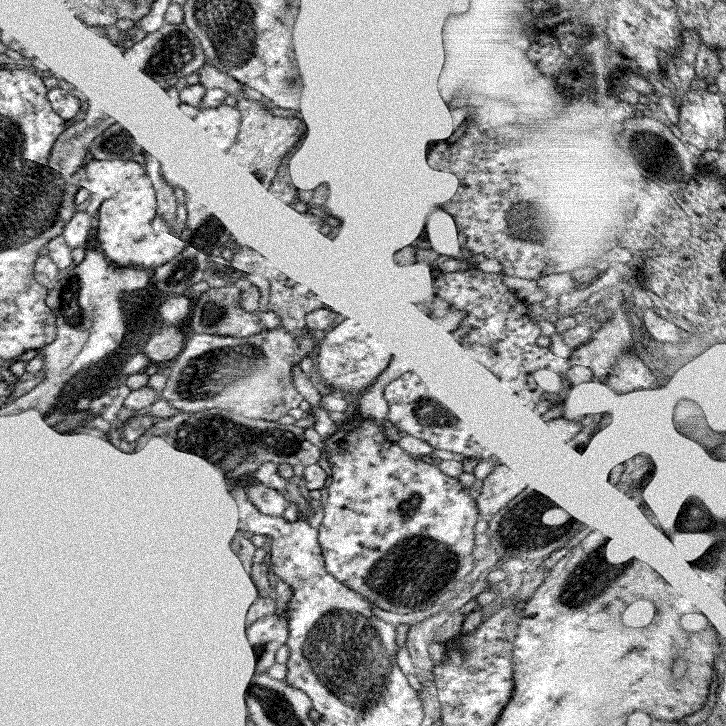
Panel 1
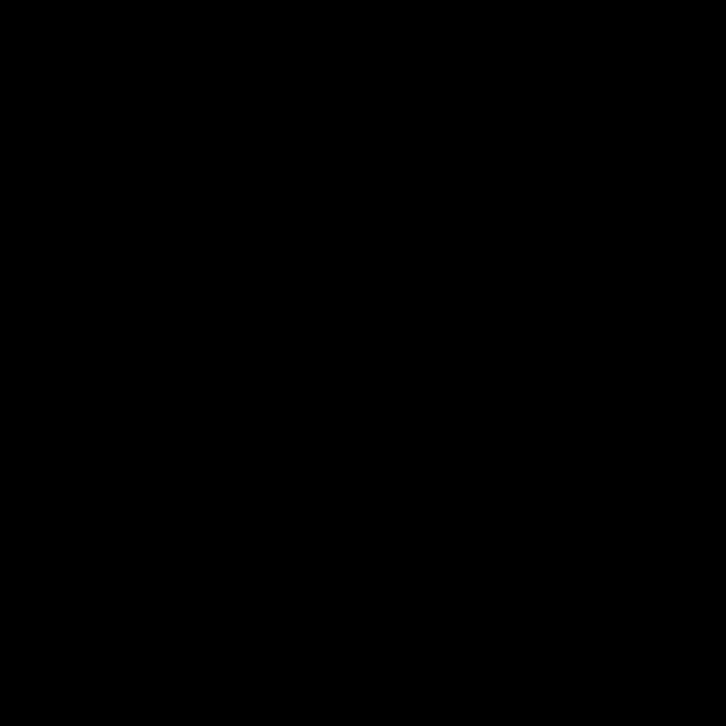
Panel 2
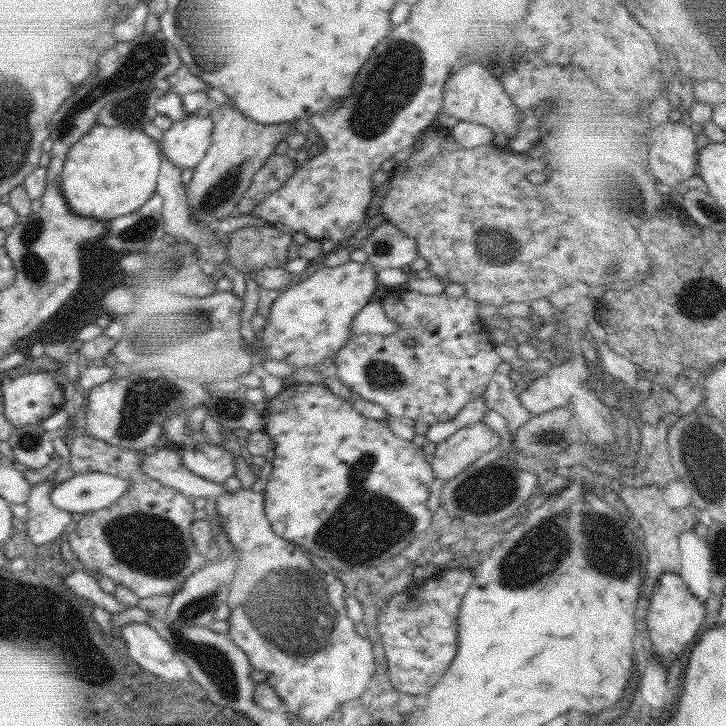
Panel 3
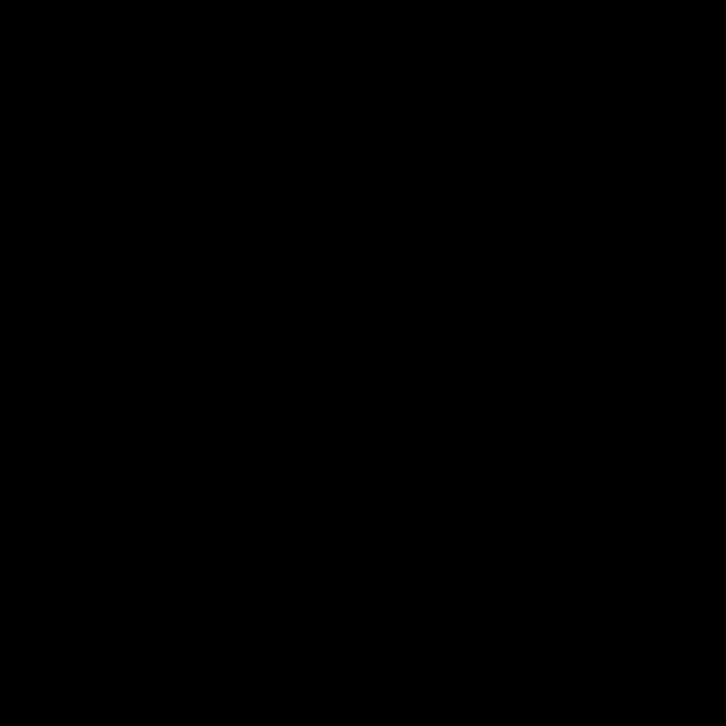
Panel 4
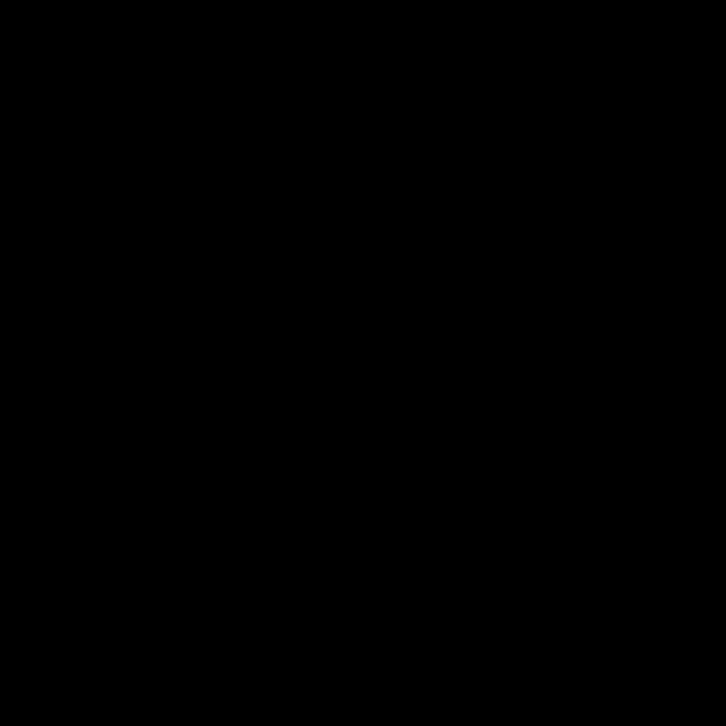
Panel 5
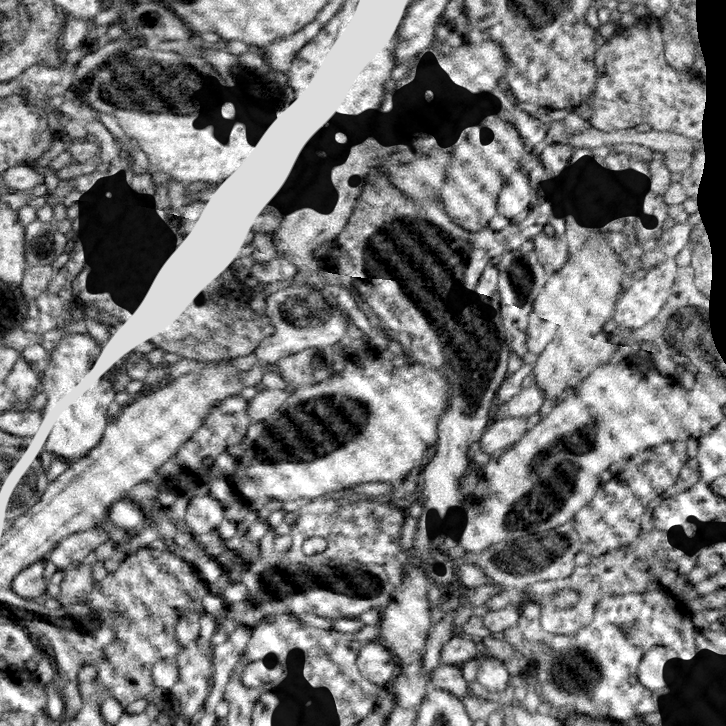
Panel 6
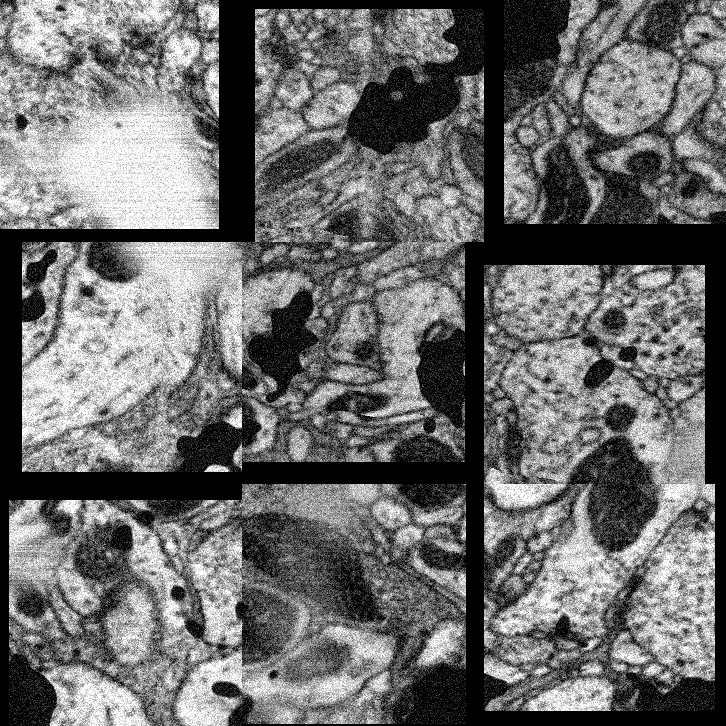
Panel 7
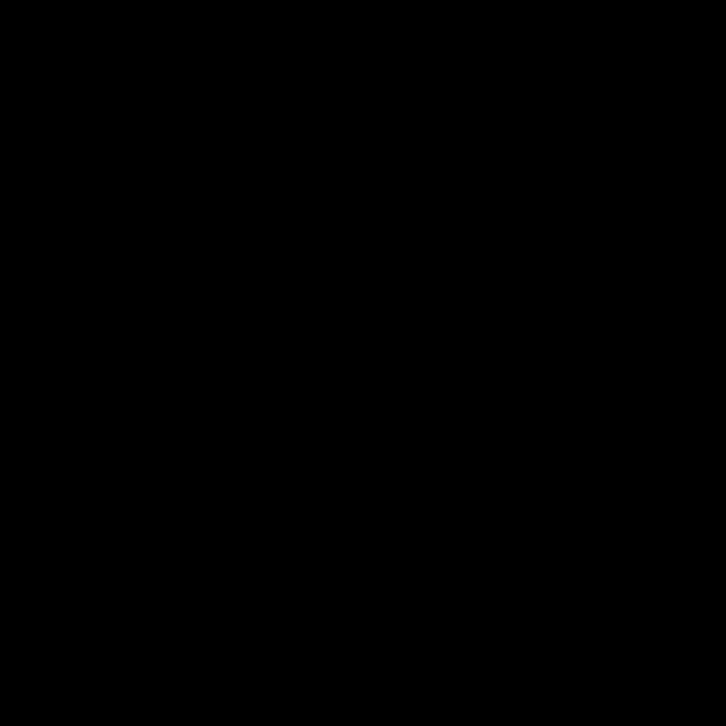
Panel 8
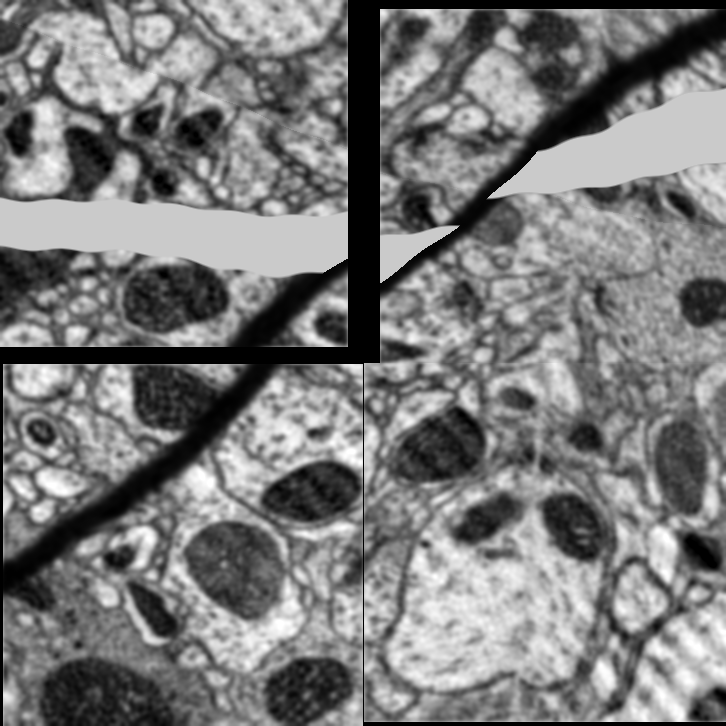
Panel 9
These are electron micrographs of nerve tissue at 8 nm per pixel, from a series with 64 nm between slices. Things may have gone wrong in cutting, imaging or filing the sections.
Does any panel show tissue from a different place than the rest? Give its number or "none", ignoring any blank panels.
6

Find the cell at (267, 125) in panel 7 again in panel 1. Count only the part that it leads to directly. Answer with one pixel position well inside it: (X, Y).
(504, 482)

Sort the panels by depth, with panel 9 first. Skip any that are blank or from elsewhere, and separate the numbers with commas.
9, 1, 3, 7

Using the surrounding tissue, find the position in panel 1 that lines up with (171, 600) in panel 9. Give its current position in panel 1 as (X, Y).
(295, 704)

